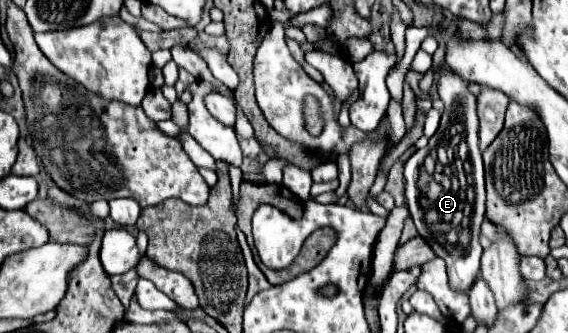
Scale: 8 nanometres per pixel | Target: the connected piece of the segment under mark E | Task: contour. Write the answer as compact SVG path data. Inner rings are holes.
M442 71L436 83L438 97L444 101L444 127L430 137L424 149L418 149L404 165L406 205L418 227L418 233L430 243L434 253L446 261L448 283L454 291L470 291L480 273L482 247L478 243L480 223L486 213L484 165L478 149L478 115L476 97L468 89L468 81L454 71ZM448 119L460 119L464 127L448 127Z

